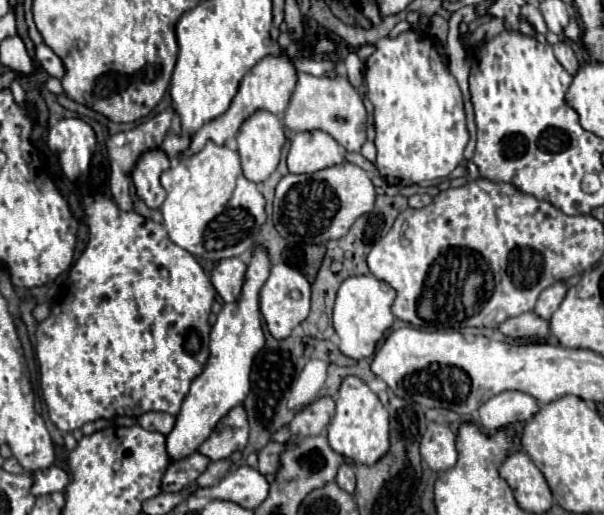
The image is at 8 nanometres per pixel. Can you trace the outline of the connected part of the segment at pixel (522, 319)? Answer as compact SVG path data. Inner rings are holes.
M533 311L523 313L519 317L507 319L503 325L499 325L499 331L511 339L529 339L529 337L547 337L549 333L549 321L541 319Z

